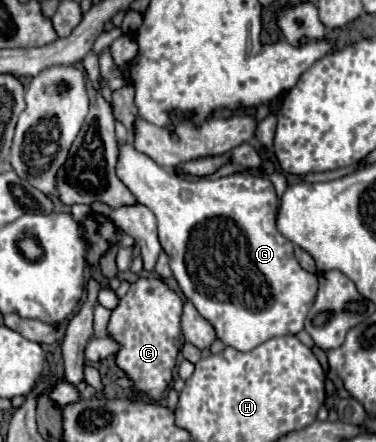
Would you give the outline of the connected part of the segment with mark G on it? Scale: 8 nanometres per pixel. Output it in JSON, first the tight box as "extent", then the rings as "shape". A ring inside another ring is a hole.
{"extent":[116,142,318,352],"shape":[[[130,142],[120,148],[116,170],[118,178],[134,194],[134,198],[156,216],[160,244],[170,258],[170,270],[178,282],[178,288],[186,300],[194,304],[198,314],[214,326],[218,338],[226,346],[248,352],[262,344],[262,340],[272,336],[296,336],[304,328],[306,314],[318,292],[318,278],[296,262],[292,242],[278,232],[278,198],[268,178],[232,174],[226,178],[184,180],[170,174],[170,170],[160,168],[148,156],[134,152]]]}

